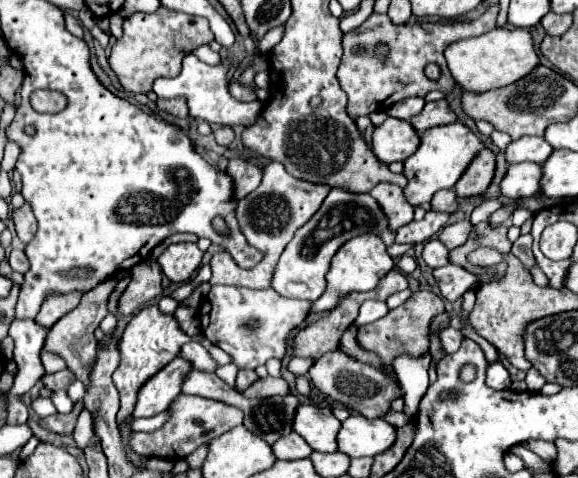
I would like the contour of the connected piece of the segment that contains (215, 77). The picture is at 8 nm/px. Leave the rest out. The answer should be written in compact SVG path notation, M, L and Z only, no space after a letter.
M189 54L183 60L183 70L179 76L171 78L171 80L157 80L153 92L159 98L185 98L187 106L191 110L191 118L199 118L205 120L209 124L227 124L227 126L251 126L255 124L257 116L259 116L259 104L257 102L239 102L231 96L229 92L229 80L227 80L227 72L231 68L231 60L223 60L215 66L209 66L205 62L201 62L195 54Z

